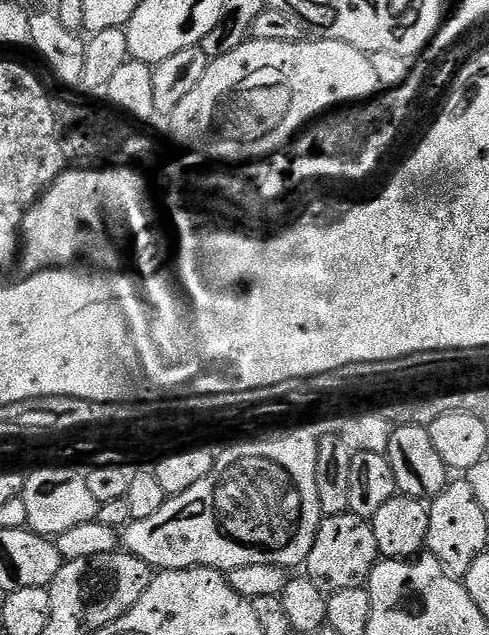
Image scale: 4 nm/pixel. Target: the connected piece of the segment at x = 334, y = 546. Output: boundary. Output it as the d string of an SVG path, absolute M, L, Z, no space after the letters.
M352 512L341 513L323 517L316 531L316 543L312 543L312 551L306 560L304 573L312 583L316 583L316 587L320 587L322 593L329 595L336 591L348 591L348 587L365 586L379 560L373 524Z

